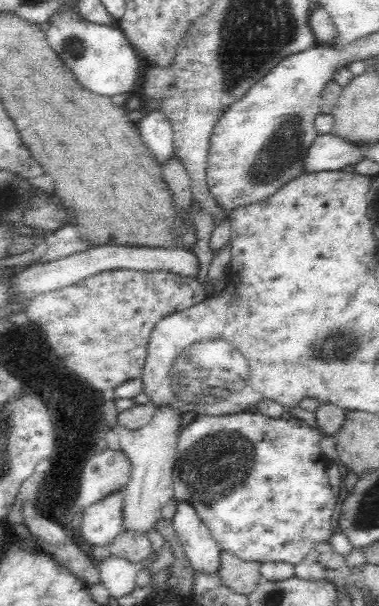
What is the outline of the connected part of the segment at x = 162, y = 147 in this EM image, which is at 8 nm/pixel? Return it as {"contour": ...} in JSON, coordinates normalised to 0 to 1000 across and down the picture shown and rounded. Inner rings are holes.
{"contour":[[[422,177],[393,180],[361,201],[377,233],[398,244],[409,261],[430,269],[459,252],[459,218],[454,201]]]}

